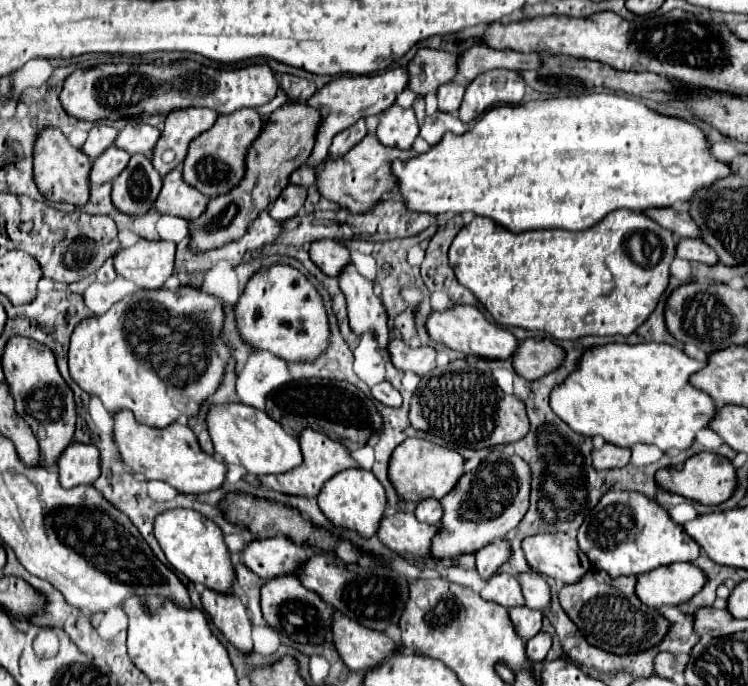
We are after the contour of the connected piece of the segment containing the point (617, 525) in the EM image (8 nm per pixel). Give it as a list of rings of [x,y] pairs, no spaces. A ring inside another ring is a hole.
[[[608,491],[584,519],[578,543],[590,563],[612,577],[642,575],[674,561],[692,563],[700,555],[700,545],[672,521],[668,509],[638,491]]]

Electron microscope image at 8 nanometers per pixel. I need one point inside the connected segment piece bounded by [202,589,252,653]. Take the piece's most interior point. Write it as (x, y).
(228, 614)

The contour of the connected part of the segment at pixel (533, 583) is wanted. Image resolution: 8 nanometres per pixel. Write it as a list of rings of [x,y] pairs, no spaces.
[[[538,573],[520,575],[518,581],[522,585],[526,605],[530,609],[536,609],[536,611],[550,609],[550,585]]]

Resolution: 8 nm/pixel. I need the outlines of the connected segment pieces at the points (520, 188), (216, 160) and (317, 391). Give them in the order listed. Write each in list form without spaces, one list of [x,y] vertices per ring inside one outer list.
[[[584,93],[580,97],[556,97],[556,99],[528,101],[528,103],[516,103],[516,105],[496,105],[490,111],[486,111],[484,117],[468,133],[464,133],[460,137],[444,135],[444,139],[436,147],[432,147],[428,153],[422,153],[410,161],[392,163],[392,171],[398,177],[400,193],[410,209],[420,211],[420,213],[432,213],[432,215],[472,211],[474,215],[494,219],[496,223],[510,229],[512,233],[530,231],[530,229],[586,231],[586,229],[592,229],[594,225],[598,225],[608,213],[612,213],[616,209],[630,209],[630,211],[644,213],[644,211],[656,209],[656,207],[672,207],[676,203],[690,203],[692,197],[696,195],[696,191],[706,189],[712,183],[732,175],[730,165],[718,161],[710,153],[710,141],[700,127],[696,127],[680,117],[660,115],[636,99],[613,93]]]
[[[240,109],[232,115],[220,115],[212,129],[208,129],[190,143],[188,155],[182,163],[184,181],[210,199],[230,193],[246,173],[246,153],[254,139],[260,135],[260,131],[262,119],[256,109]]]
[[[304,381],[304,383],[288,383],[272,391],[266,401],[266,413],[276,419],[282,427],[290,429],[298,435],[304,429],[314,429],[330,439],[344,443],[350,451],[356,451],[368,443],[372,435],[380,435],[384,431],[382,415],[378,413],[374,399],[362,393],[358,387],[346,381]]]

